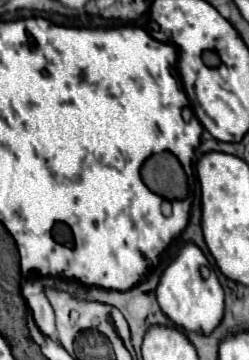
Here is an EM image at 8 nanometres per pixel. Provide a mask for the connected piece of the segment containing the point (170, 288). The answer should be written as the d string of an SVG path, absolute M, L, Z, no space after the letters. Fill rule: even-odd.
M188 242L184 244L178 254L172 258L172 262L164 268L160 274L160 282L156 288L158 304L162 312L178 326L184 330L200 330L202 326L218 326L224 314L224 290L216 278L216 274L210 274L208 280L202 280L200 276L200 266L208 266L208 260L204 252Z

